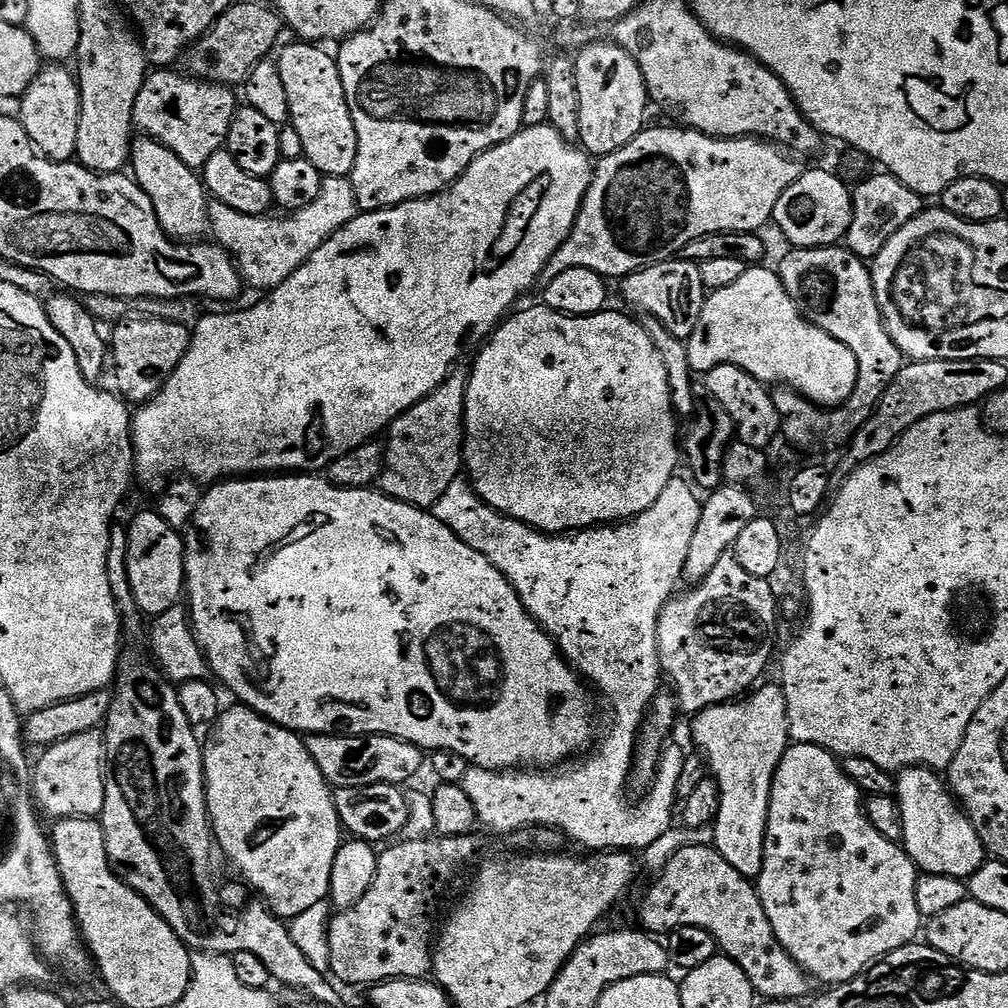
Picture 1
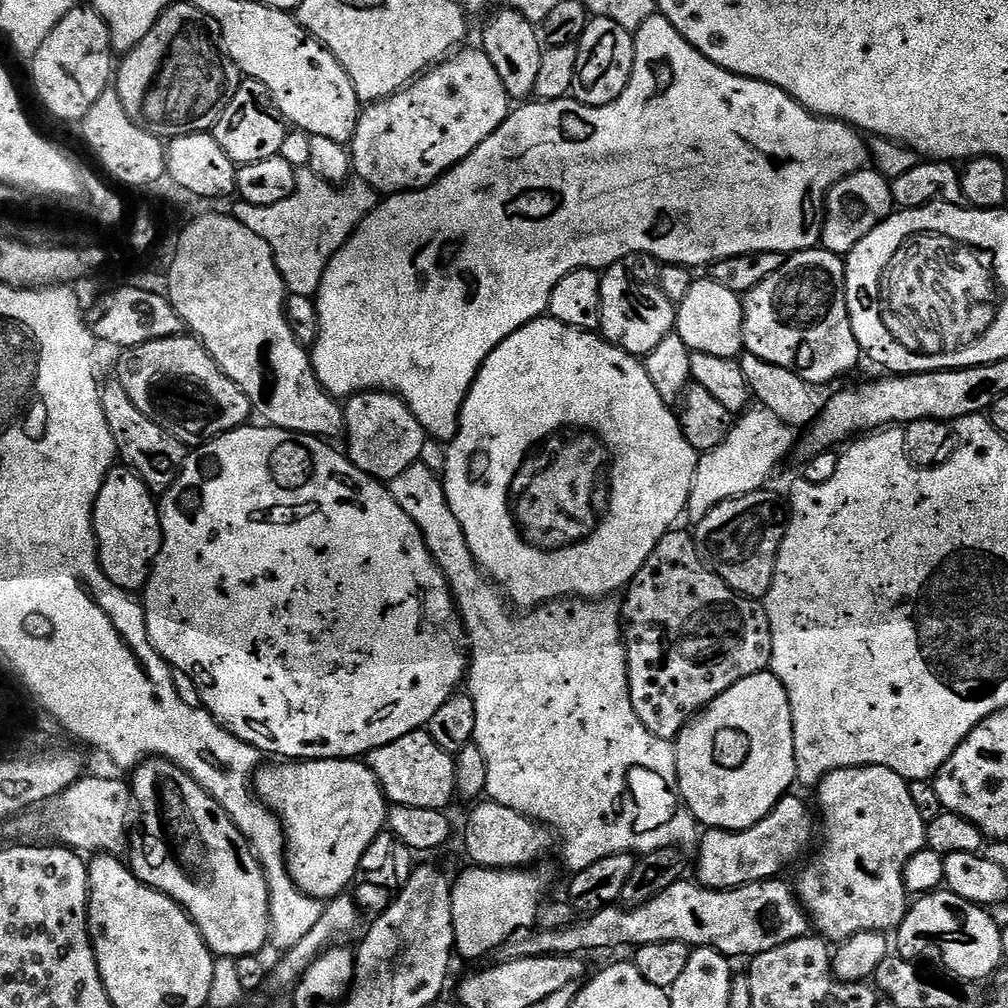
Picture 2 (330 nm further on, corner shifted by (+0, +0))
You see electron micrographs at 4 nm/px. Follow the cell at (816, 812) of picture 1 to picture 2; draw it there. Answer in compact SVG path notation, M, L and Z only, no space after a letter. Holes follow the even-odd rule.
M862 766L861 768L834 770L829 776L823 776L815 789L815 792L817 791L817 805L815 804L815 807L818 809L819 827L820 824L824 827L824 841L820 844L820 853L805 866L804 873L797 880L794 880L794 891L796 899L799 900L801 906L804 907L805 912L808 914L811 927L819 935L823 936L825 940L829 942L843 942L851 936L857 936L863 932L888 934L899 928L901 922L904 921L904 914L910 907L910 894L904 889L906 862L910 862L910 858L914 858L914 854L918 854L926 847L924 843L926 822L922 818L922 814L918 814L917 808L914 807L914 798L910 798L908 785L909 781L902 779L898 774L894 774L894 770L886 770L886 766Z

